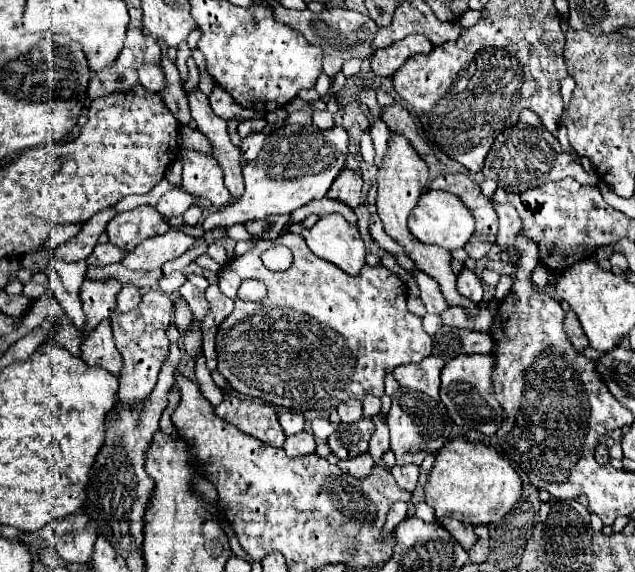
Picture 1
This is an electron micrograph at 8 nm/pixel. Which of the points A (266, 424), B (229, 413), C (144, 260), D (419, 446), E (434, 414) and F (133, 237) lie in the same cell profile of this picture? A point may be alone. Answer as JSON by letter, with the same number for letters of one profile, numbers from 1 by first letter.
{"A":1,"B":1,"C":2,"D":3,"E":3,"F":4}

